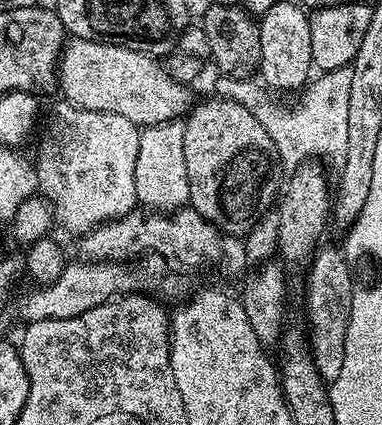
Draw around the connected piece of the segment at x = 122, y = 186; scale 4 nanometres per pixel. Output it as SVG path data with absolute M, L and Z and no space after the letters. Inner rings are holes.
M58 101L42 140L38 159L33 160L41 198L50 205L54 222L81 237L109 219L119 219L135 210L136 152L140 149L137 123L116 113L100 113Z

